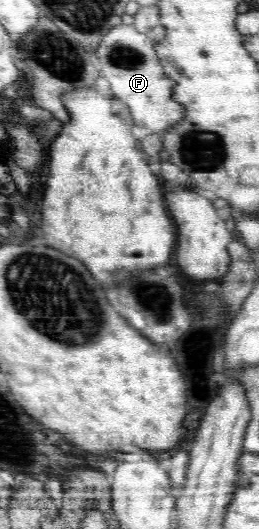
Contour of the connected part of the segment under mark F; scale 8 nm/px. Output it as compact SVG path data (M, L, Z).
M122 23L111 28L103 36L93 59L101 75L110 83L112 96L118 97L129 108L130 120L134 125L162 136L183 119L185 106L178 104L171 95L175 82L166 76L154 50L154 42L138 32L133 24Z

